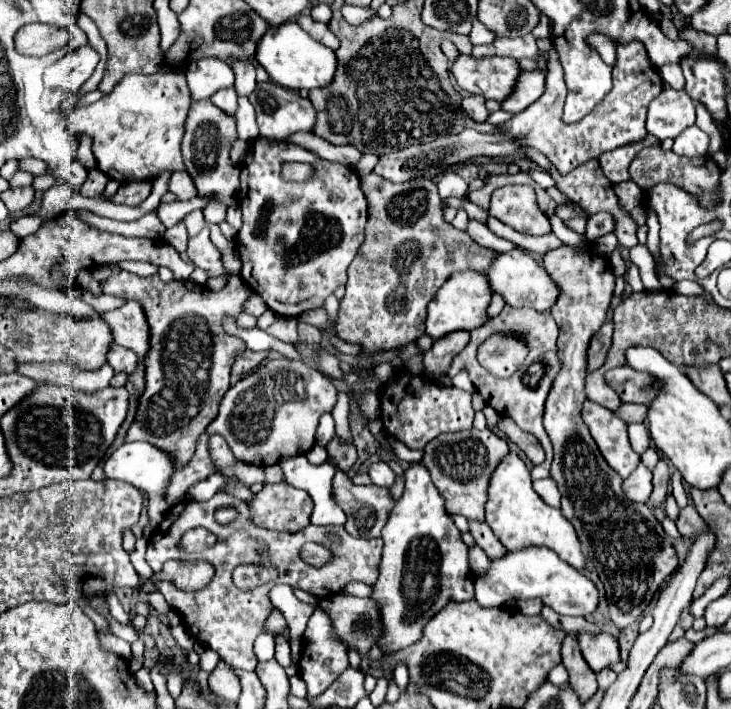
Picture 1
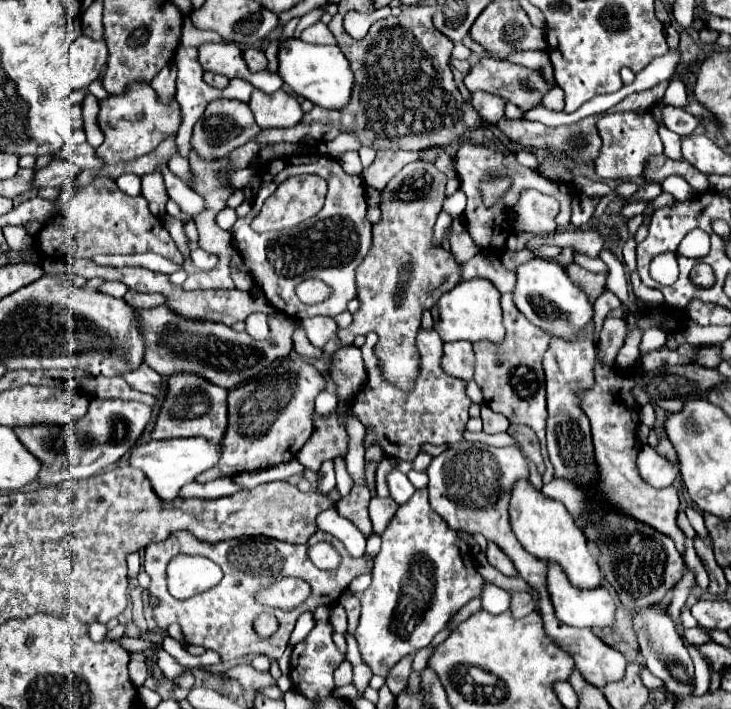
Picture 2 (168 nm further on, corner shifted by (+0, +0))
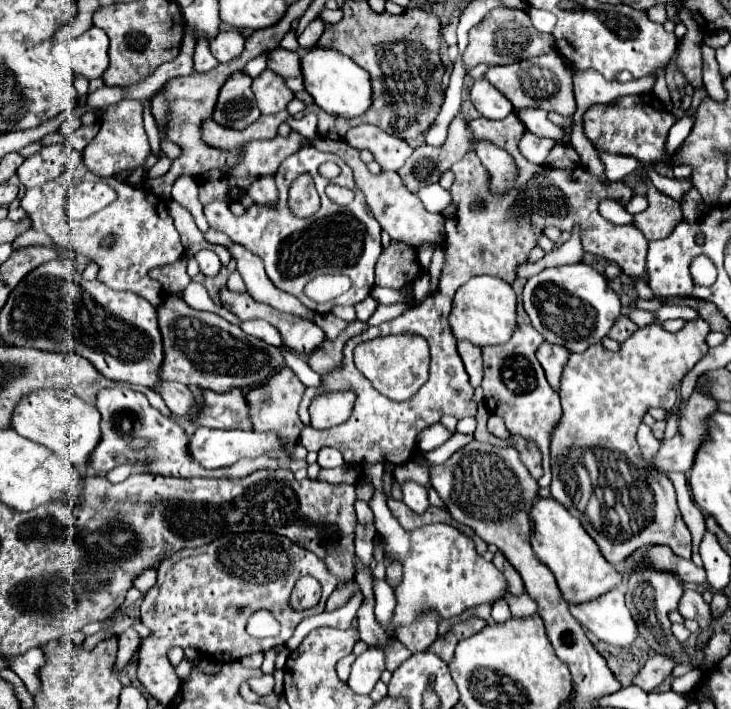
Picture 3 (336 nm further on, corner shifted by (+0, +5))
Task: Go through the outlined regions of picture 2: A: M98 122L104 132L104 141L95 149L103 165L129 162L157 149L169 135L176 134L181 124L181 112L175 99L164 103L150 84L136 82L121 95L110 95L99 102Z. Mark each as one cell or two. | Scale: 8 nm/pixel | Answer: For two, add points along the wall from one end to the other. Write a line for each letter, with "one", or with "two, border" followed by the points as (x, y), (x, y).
A: one

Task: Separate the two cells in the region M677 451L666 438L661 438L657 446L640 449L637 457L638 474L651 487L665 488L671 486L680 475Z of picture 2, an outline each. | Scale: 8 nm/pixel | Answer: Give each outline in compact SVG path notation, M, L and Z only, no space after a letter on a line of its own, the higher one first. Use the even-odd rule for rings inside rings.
M661 438L657 442L657 446L654 447L654 450L658 452L658 454L661 454L667 459L670 459L672 461L677 460L677 451L674 450L673 444L670 443L670 440L666 438Z
M652 448L640 449L636 462L638 474L651 487L669 487L680 475L680 465L678 465L677 460L667 459Z

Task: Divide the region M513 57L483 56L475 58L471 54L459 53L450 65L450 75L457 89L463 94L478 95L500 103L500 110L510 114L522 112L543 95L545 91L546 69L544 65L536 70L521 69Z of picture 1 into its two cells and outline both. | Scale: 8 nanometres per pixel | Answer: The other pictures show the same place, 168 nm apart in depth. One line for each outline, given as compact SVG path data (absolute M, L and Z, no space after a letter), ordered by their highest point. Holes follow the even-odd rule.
M459 53L455 61L450 65L450 75L457 89L463 94L478 95L485 99L493 99L501 103L512 94L515 81L521 73L521 68L513 57L504 56L483 56L475 58L471 54Z
M544 65L536 70L521 70L512 94L500 103L500 110L510 114L522 112L543 95L545 91L546 69Z

